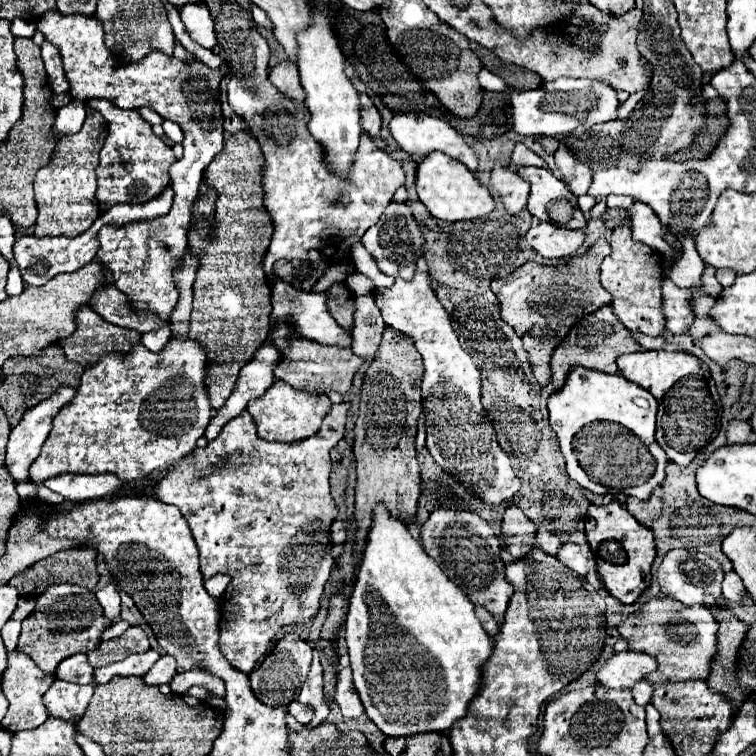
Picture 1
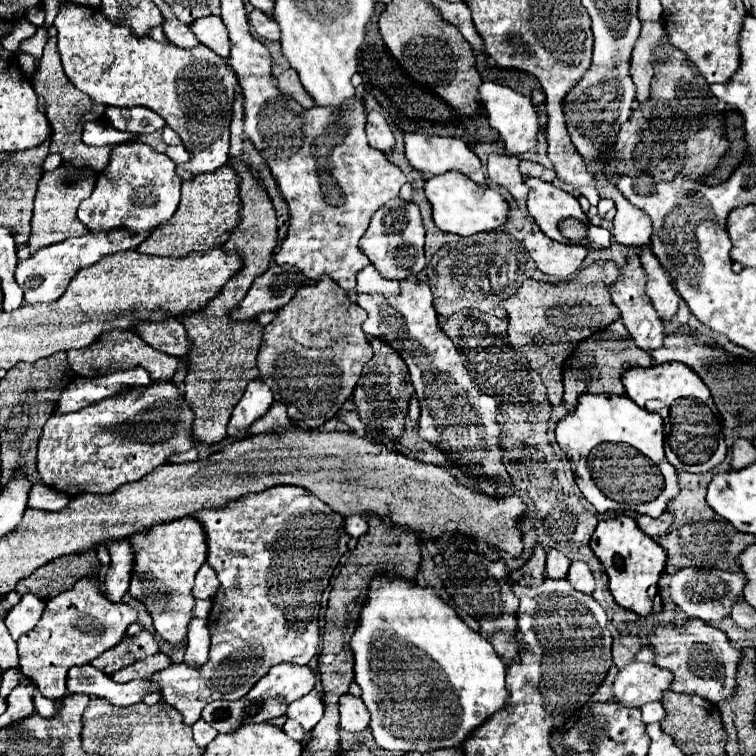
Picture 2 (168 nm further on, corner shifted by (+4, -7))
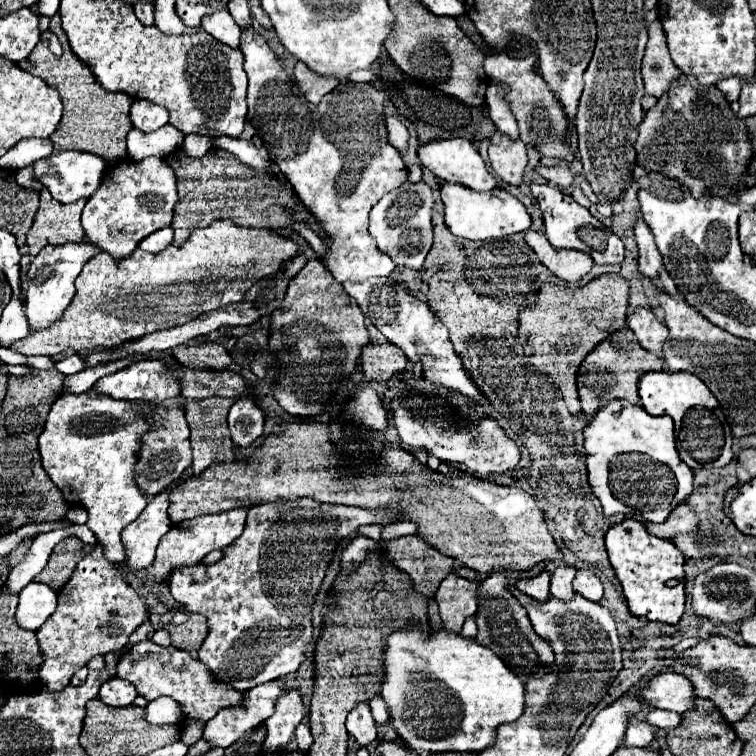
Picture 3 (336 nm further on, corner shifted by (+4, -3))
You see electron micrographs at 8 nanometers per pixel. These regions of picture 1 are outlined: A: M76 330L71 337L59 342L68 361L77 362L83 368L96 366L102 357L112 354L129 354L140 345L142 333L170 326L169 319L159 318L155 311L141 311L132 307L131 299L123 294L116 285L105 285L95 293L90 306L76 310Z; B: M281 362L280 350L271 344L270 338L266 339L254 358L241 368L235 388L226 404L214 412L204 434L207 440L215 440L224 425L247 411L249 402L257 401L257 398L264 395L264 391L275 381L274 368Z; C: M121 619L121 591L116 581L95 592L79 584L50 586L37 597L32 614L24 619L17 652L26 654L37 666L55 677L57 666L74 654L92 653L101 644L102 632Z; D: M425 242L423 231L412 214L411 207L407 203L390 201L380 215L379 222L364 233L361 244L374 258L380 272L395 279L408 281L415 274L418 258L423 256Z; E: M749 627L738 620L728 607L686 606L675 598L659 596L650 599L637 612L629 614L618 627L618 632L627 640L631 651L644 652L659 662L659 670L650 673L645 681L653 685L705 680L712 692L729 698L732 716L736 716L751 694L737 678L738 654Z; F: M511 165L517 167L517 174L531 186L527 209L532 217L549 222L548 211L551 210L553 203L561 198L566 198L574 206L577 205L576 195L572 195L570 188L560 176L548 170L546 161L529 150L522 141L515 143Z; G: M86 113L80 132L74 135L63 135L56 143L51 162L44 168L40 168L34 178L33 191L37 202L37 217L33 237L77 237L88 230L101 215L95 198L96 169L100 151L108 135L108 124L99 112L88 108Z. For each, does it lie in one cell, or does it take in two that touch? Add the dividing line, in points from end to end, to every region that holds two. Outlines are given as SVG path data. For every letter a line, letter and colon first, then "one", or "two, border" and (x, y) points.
A: two, border (89, 306), (107, 321), (121, 327), (135, 329), (141, 333)
B: one
C: two, border (95, 592), (95, 597), (103, 613), (113, 621)
D: one
E: two, border (709, 608), (710, 613), (717, 622), (718, 628), (716, 633), (716, 654), (706, 681)
F: two, border (517, 167), (523, 165), (545, 167)
G: one

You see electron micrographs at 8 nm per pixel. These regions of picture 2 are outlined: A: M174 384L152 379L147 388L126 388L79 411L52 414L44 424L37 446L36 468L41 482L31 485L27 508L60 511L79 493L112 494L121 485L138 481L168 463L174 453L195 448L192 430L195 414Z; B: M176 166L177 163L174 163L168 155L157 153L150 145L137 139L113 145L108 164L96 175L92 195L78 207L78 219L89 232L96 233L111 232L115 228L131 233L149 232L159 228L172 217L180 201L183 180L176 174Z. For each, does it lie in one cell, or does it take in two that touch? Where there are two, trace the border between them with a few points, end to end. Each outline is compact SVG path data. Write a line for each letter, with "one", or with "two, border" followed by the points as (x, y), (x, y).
A: two, border (41, 482), (59, 490), (64, 490), (73, 497)
B: one

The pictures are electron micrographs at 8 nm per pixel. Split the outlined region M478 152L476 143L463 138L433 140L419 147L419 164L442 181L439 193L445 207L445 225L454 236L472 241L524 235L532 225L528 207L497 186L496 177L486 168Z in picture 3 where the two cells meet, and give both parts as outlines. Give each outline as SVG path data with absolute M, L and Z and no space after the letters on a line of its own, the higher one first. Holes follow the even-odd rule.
M452 138L443 140L433 140L422 144L417 152L419 164L423 168L429 169L442 182L458 183L468 189L484 193L496 188L497 181L493 173L490 173L484 164L484 159L480 156L476 143L469 139Z
M442 182L439 190L445 207L445 225L456 237L487 241L524 235L524 232L530 230L532 218L527 211L528 207L506 189L496 186L491 191L478 193L458 183Z

